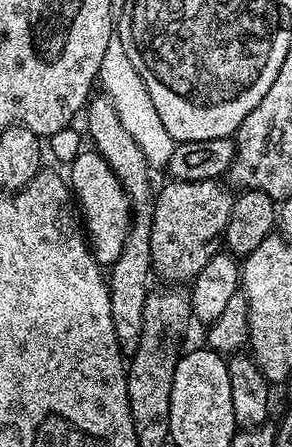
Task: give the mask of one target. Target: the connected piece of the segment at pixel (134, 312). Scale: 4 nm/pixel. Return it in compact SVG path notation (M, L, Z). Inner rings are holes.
M100 93L89 98L86 104L86 116L88 115L88 135L92 138L91 146L98 154L109 163L110 170L117 175L118 181L124 187L128 200L131 203L131 223L128 226L128 235L121 247L118 259L112 263L106 275L108 296L110 297L110 317L114 321L114 337L118 337L118 345L125 356L135 355L138 349L138 341L142 337L142 309L146 309L146 297L150 290L148 278L153 278L152 250L150 249L150 233L152 232L152 214L154 213L154 186L148 180L150 168L142 149L138 149L138 141L130 137L130 133L118 121L118 109L109 101L107 95Z

